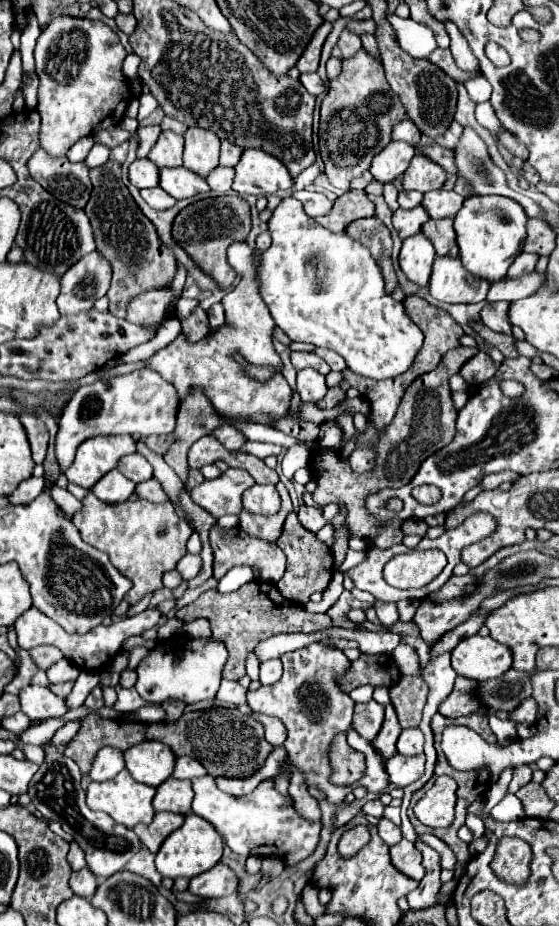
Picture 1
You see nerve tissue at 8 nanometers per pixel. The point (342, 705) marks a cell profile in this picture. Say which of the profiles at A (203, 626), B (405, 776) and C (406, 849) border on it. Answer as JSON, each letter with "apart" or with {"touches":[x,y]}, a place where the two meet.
{"A":"apart","B":{"touches":[387,772]},"C":"apart"}

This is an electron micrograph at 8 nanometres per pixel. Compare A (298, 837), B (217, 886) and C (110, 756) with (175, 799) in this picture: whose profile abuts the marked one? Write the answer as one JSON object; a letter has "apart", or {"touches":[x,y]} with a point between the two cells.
{"A":{"touches":[193,793]},"B":"apart","C":"apart"}

